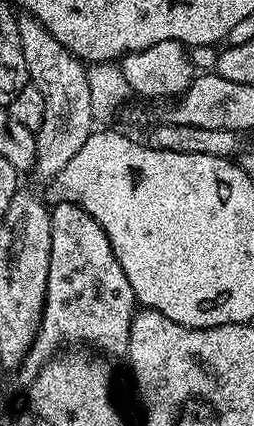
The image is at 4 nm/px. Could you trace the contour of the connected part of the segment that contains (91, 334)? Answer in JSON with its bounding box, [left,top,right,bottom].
[16,202,136,386]

